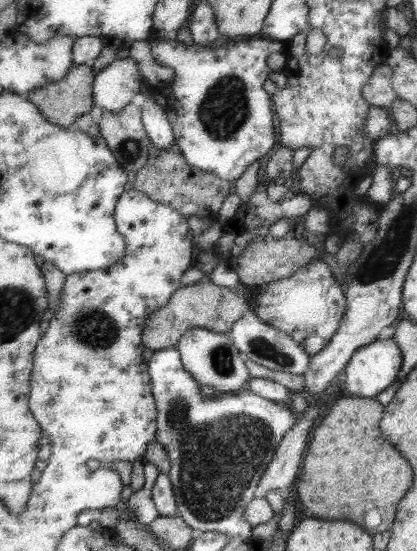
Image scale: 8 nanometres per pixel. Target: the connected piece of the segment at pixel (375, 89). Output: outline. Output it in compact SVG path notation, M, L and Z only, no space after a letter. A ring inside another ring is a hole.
M385 63L374 68L373 75L365 81L361 93L365 101L370 106L376 106L382 109L389 109L394 100L398 100L398 95L392 89L392 69Z

